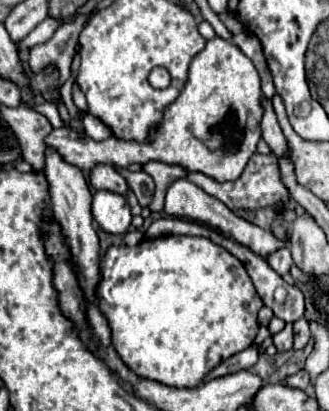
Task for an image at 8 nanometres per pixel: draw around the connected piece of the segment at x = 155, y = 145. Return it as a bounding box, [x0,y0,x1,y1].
[45,37,261,181]

